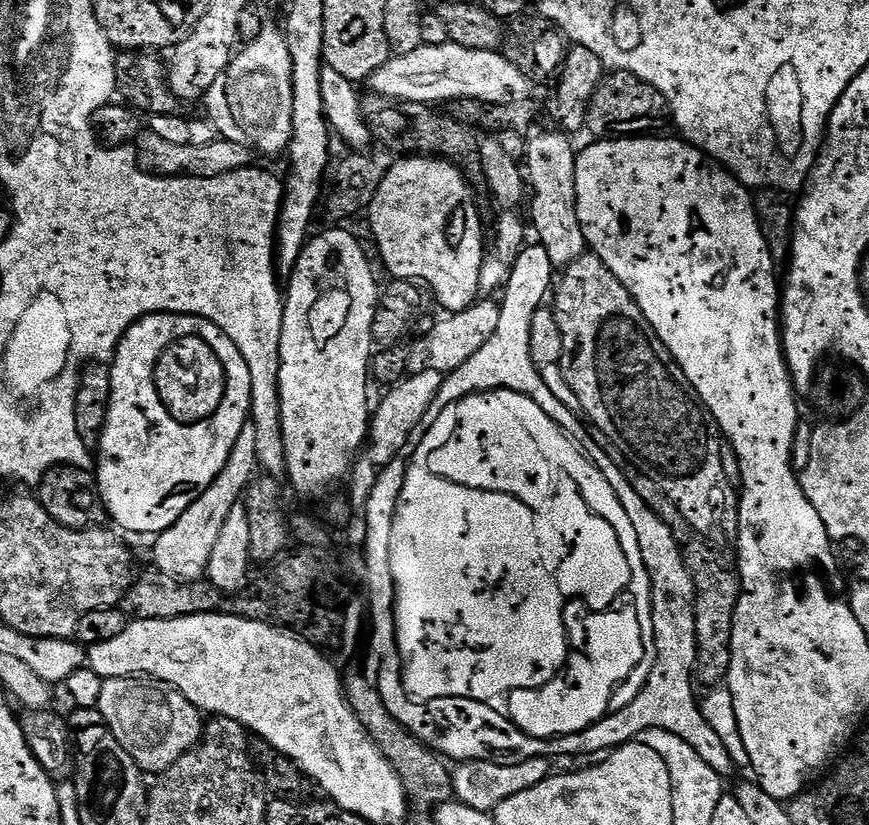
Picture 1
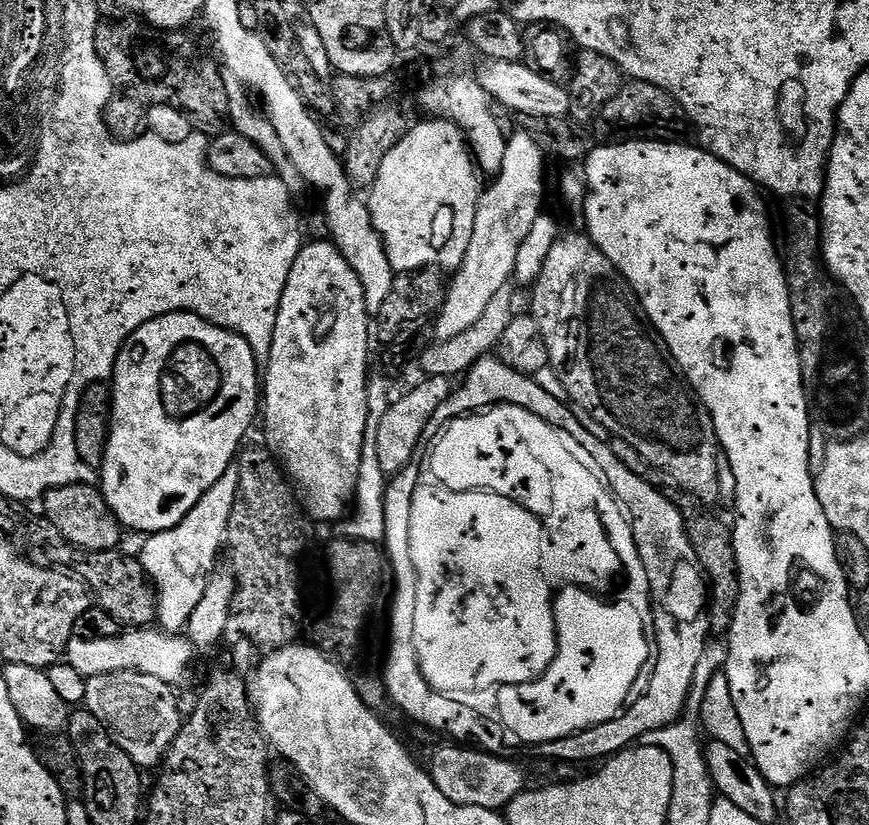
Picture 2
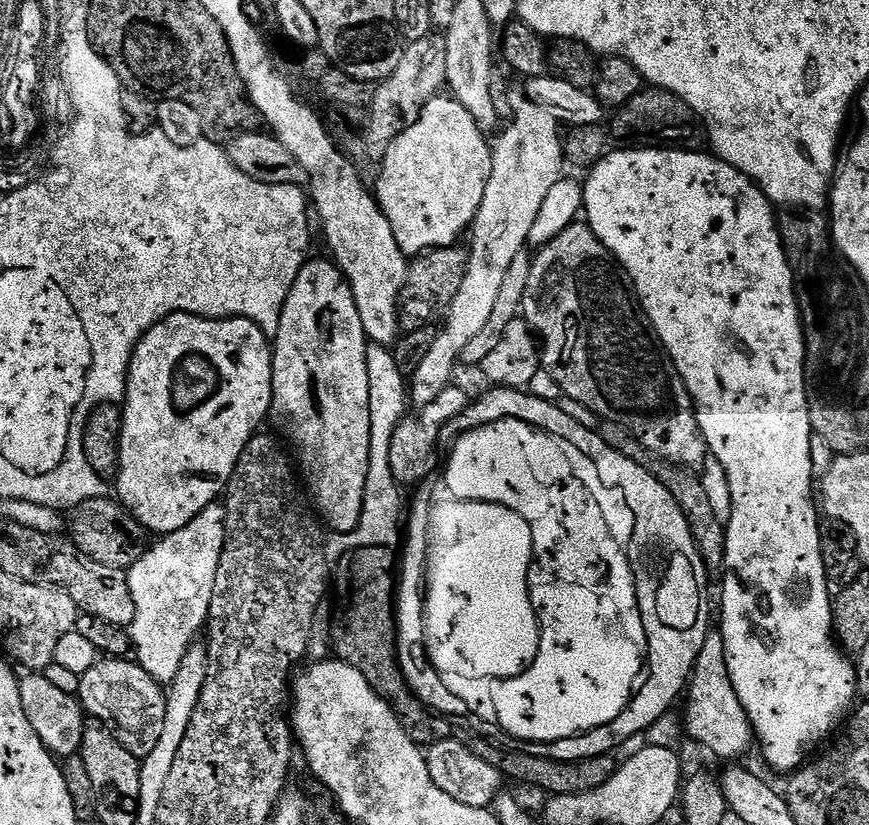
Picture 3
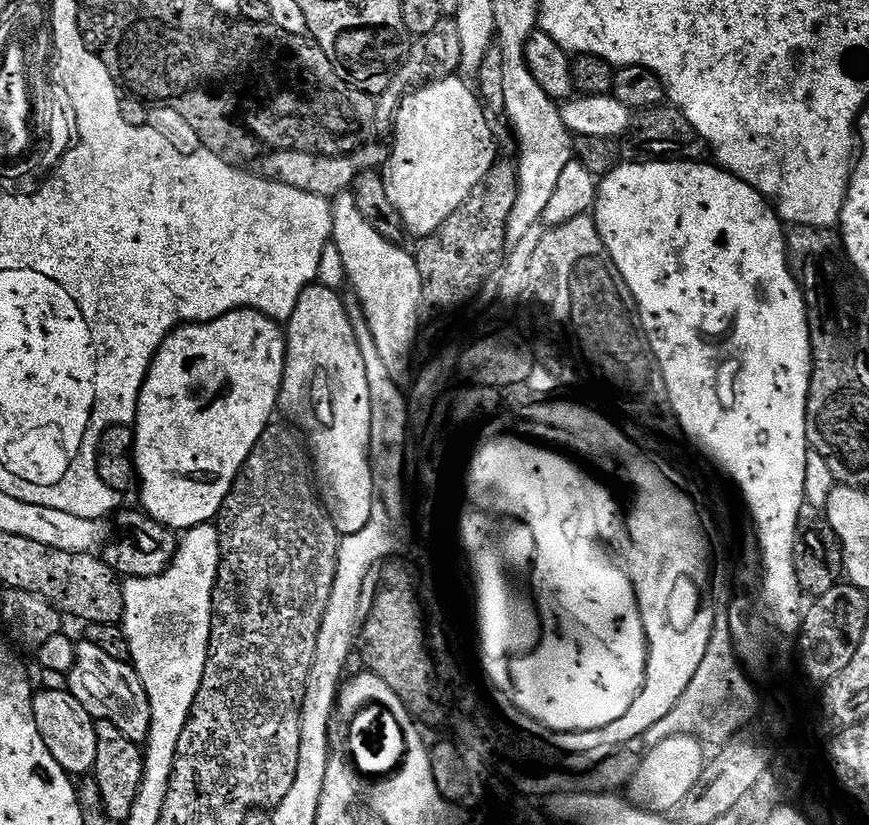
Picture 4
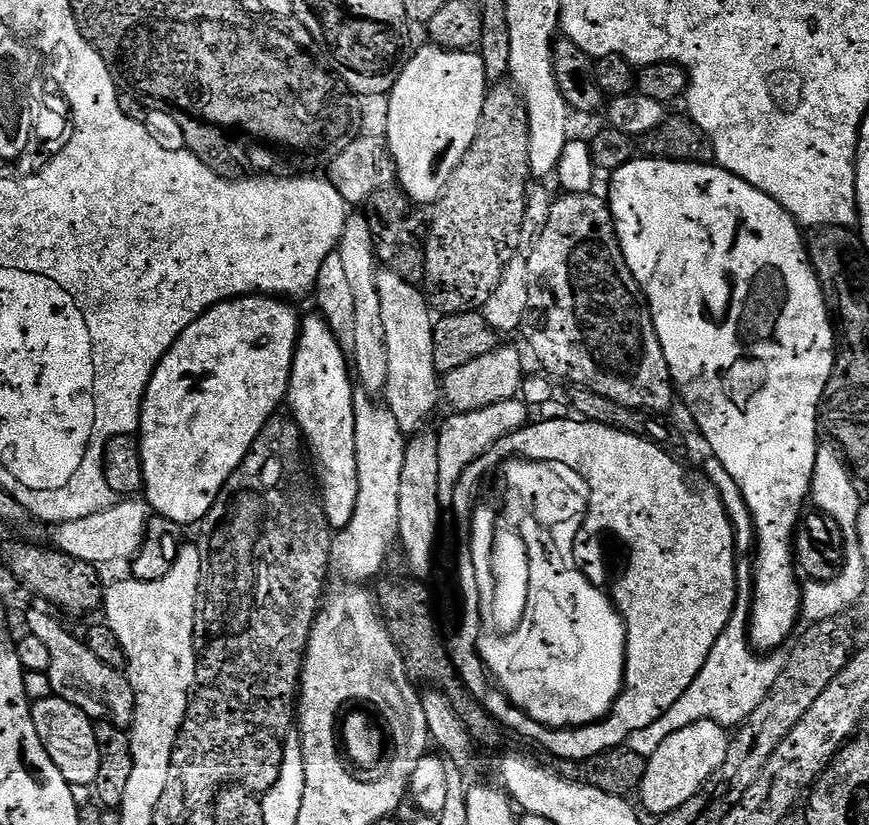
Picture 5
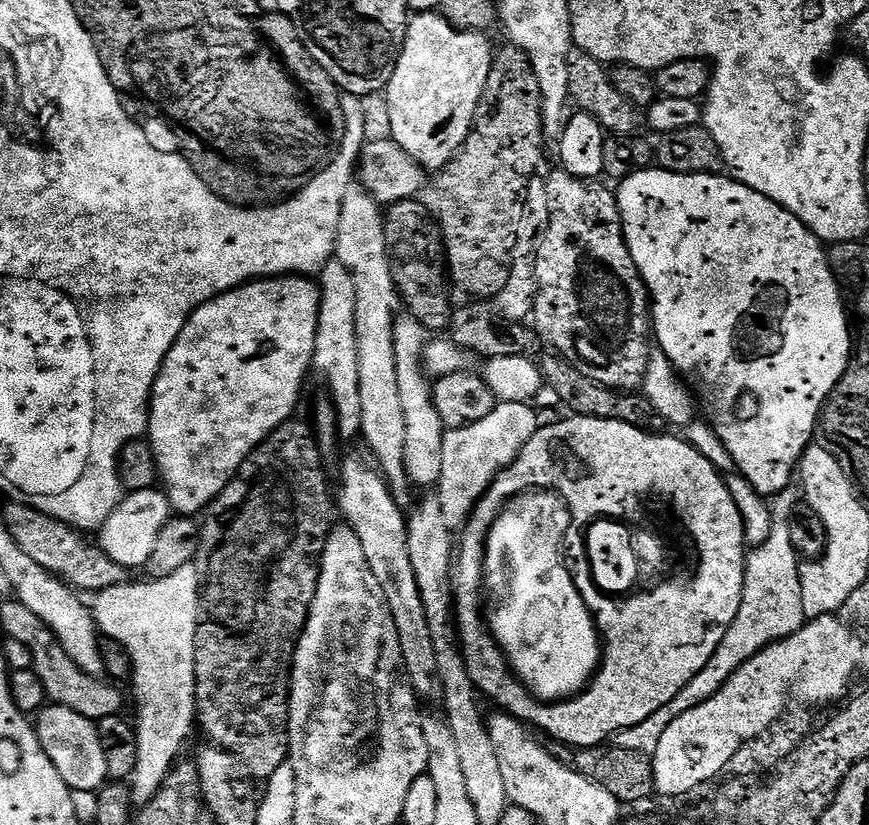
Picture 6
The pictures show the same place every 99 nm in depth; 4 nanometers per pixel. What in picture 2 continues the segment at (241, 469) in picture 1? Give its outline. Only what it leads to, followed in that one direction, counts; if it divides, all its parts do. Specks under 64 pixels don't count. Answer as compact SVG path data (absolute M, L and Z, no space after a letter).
M239 467L226 469L222 478L202 494L198 506L165 532L153 532L147 537L144 549L138 552L140 565L156 590L156 619L163 631L180 634L187 629L188 619L194 614L198 602L202 602L202 594L206 594L208 580L217 571L216 559L222 556L226 544L230 514L234 510L234 502L238 498L240 485Z

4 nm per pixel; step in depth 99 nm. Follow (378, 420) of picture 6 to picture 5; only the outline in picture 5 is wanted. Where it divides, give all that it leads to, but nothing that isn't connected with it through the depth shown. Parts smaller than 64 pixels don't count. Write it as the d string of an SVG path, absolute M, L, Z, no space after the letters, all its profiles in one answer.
M364 214L349 215L338 251L346 269L346 279L354 298L354 342L350 346L350 360L354 365L354 376L365 393L383 393L386 386L386 329L382 322L382 298L378 298L378 259L375 242Z

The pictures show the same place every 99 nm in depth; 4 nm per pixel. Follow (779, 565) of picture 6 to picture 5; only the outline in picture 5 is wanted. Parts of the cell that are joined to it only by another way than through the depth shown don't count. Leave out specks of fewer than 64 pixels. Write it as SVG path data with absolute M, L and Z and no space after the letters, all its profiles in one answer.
M742 558L736 563L736 604L725 629L718 635L706 662L700 665L694 682L686 686L682 698L674 701L654 722L650 722L646 730L634 730L634 734L630 734L626 747L631 752L645 758L653 756L654 750L658 750L658 746L662 746L670 734L678 734L678 730L703 720L720 724L726 730L735 729L748 720L758 706L762 706L762 698L770 694L770 686L774 686L778 674L782 674L786 656L780 650L761 654L753 648L748 638L753 599L754 566L749 559Z

